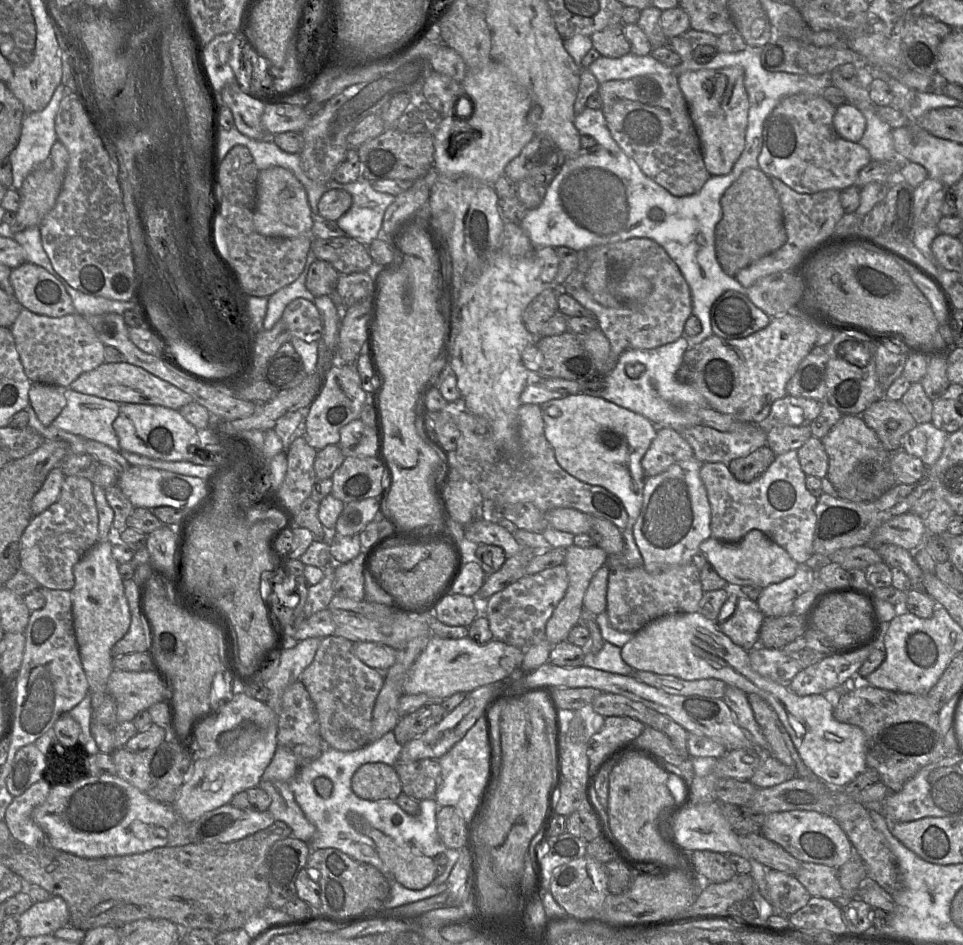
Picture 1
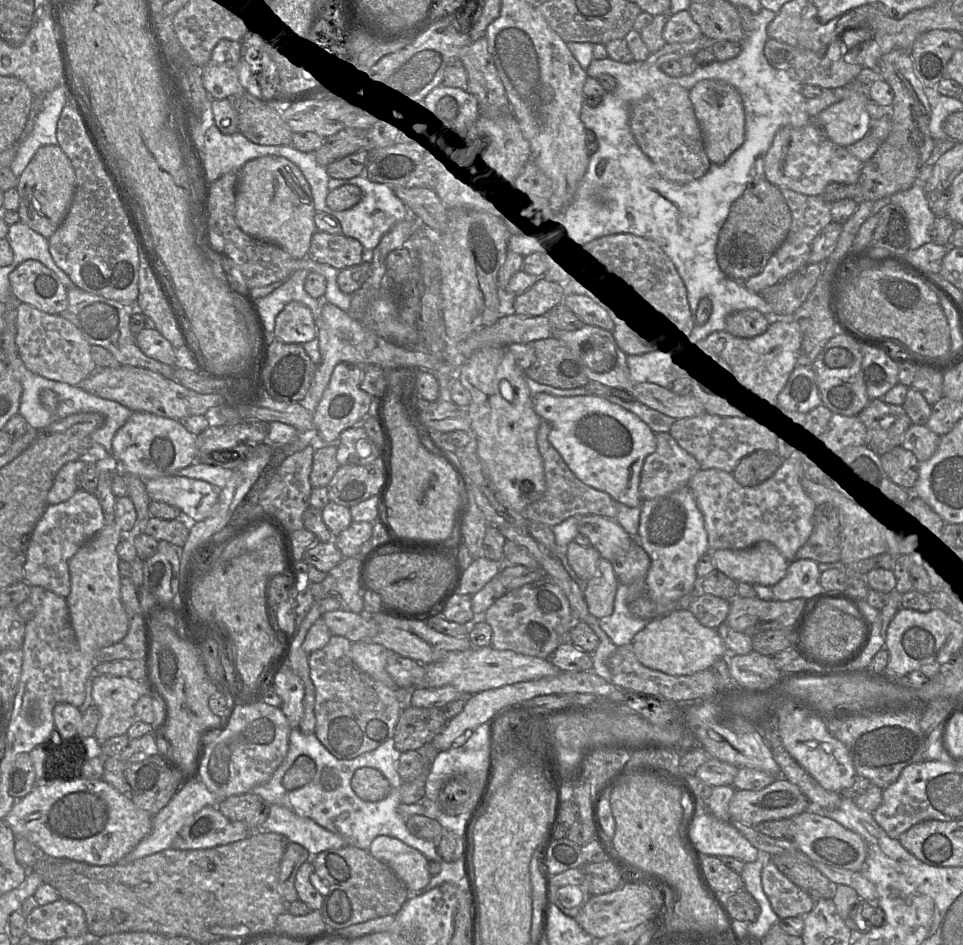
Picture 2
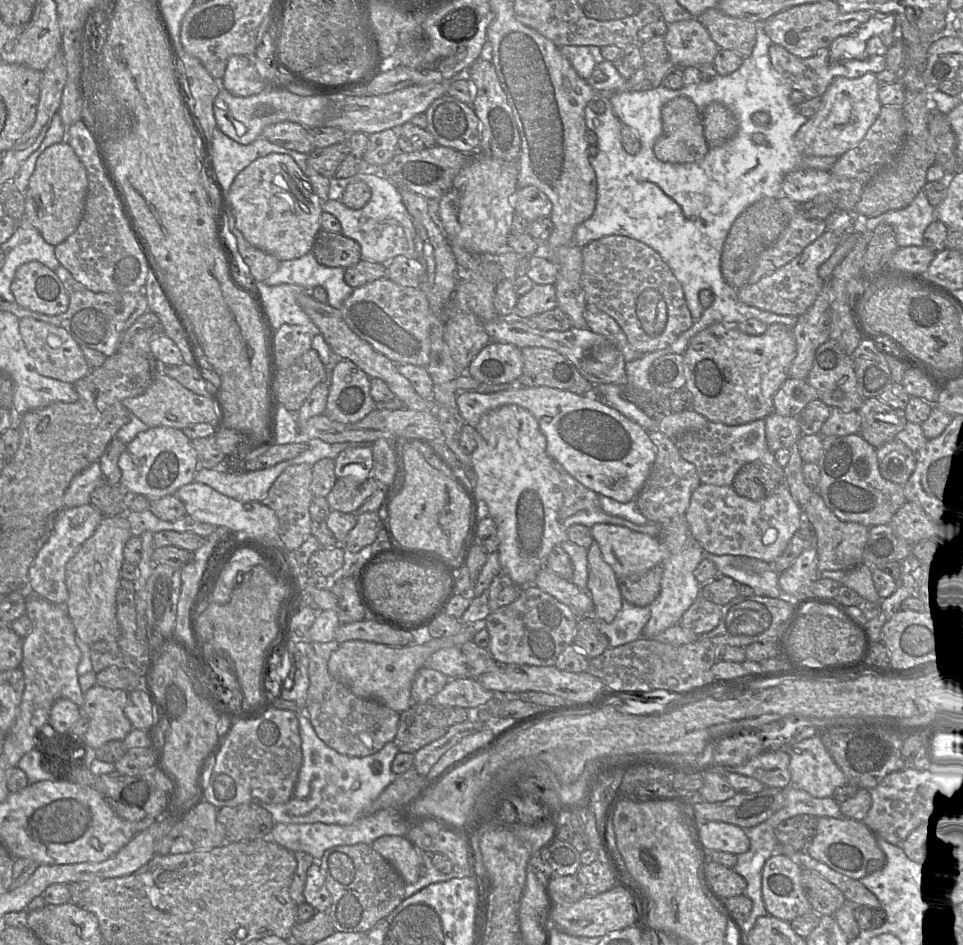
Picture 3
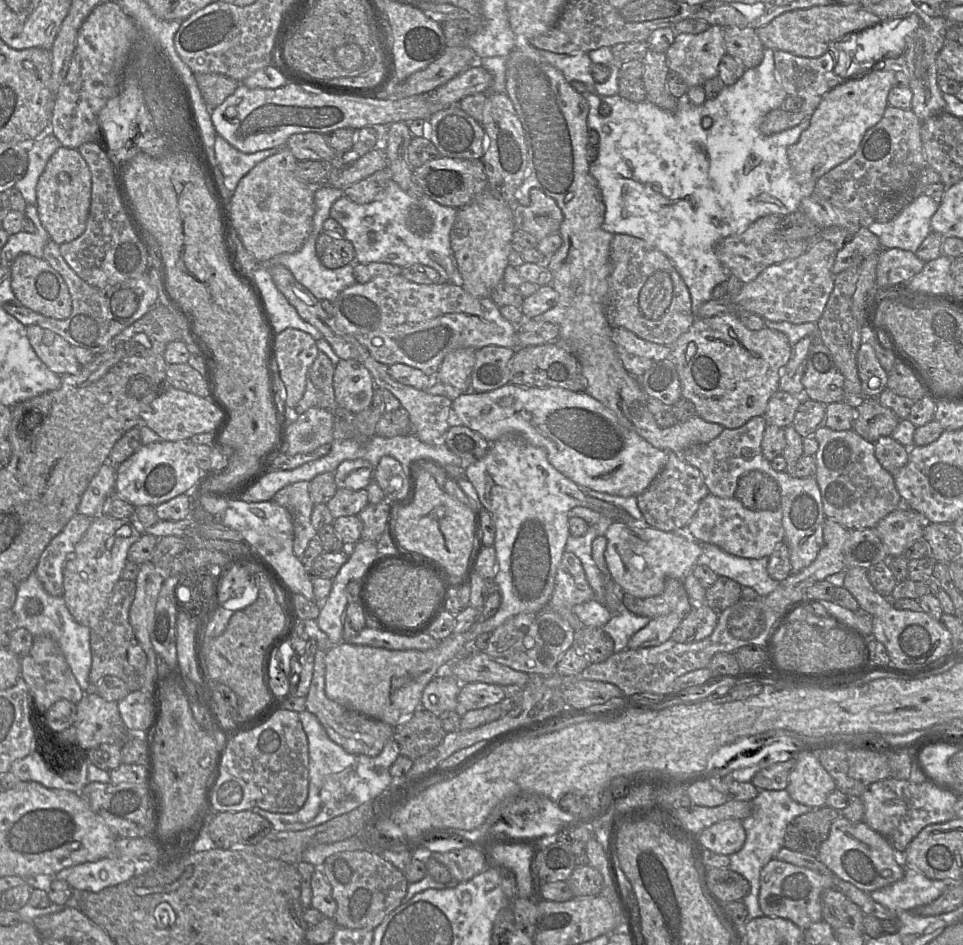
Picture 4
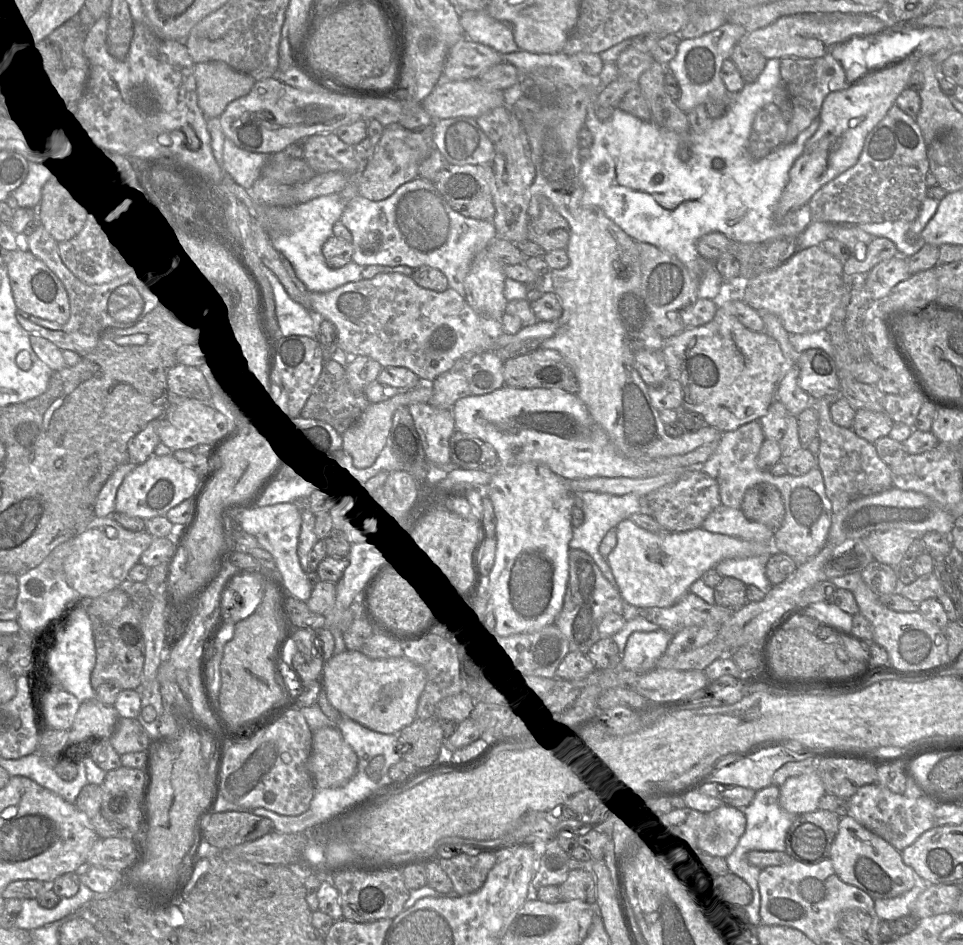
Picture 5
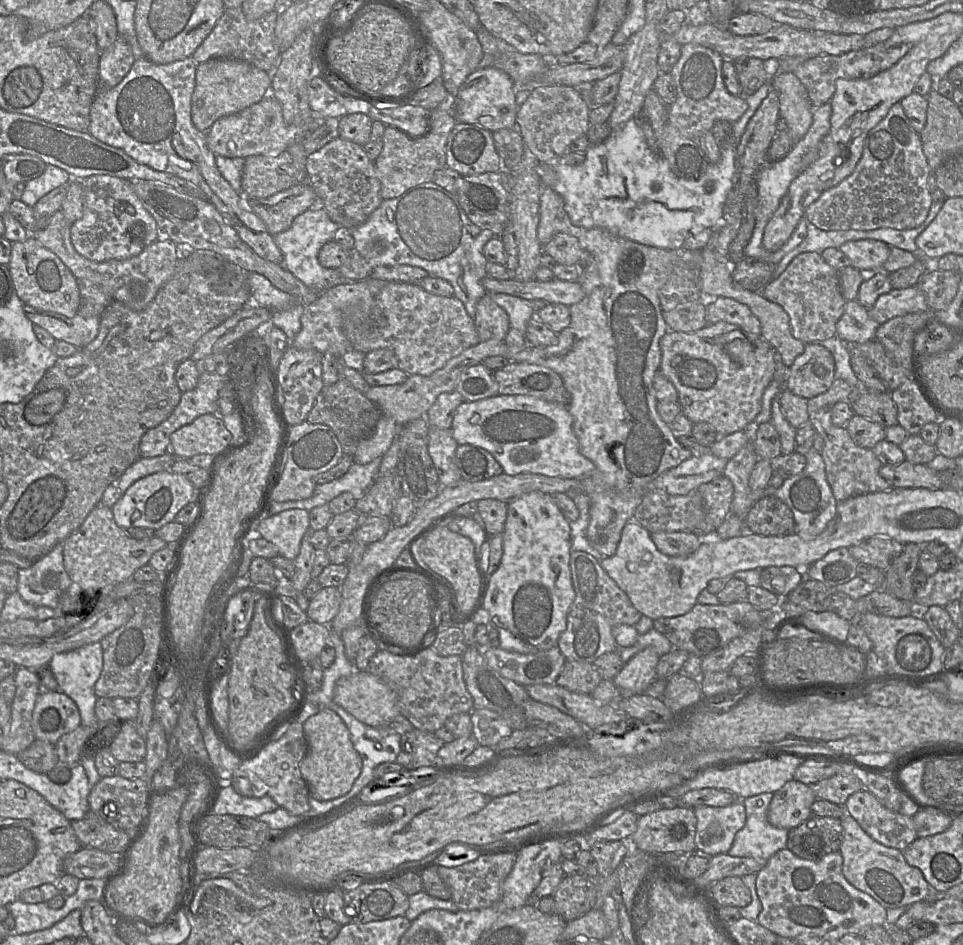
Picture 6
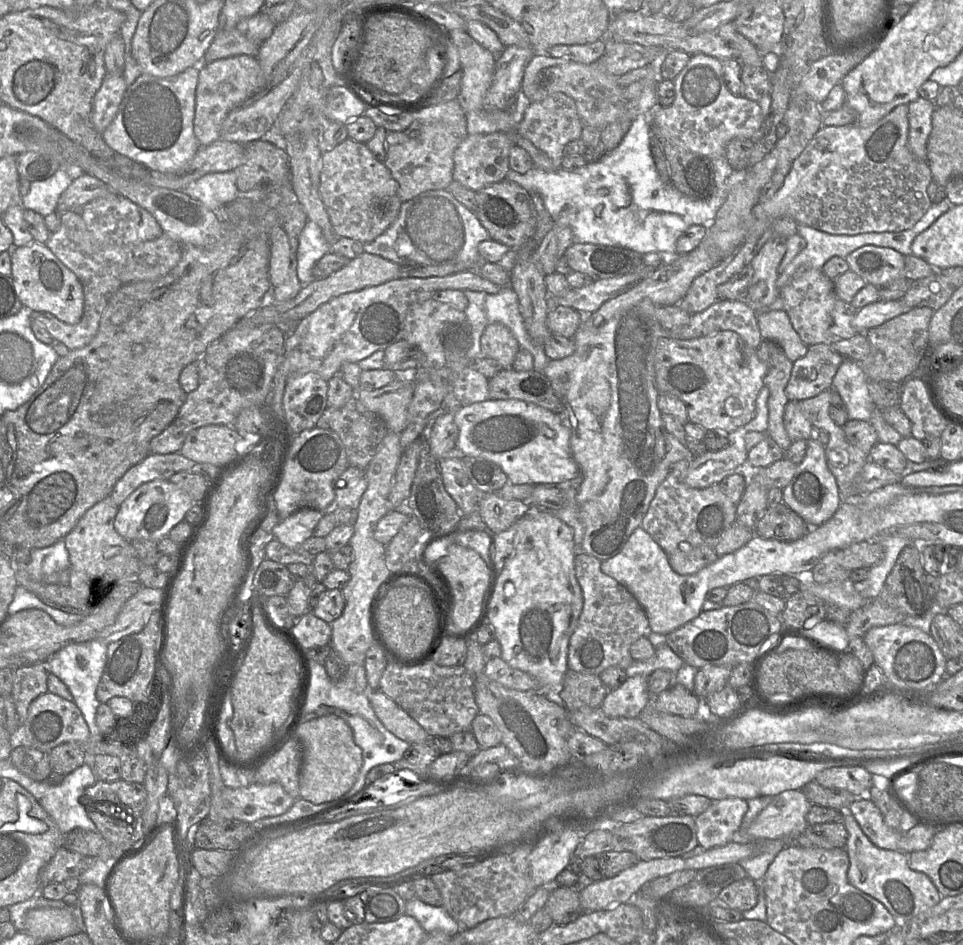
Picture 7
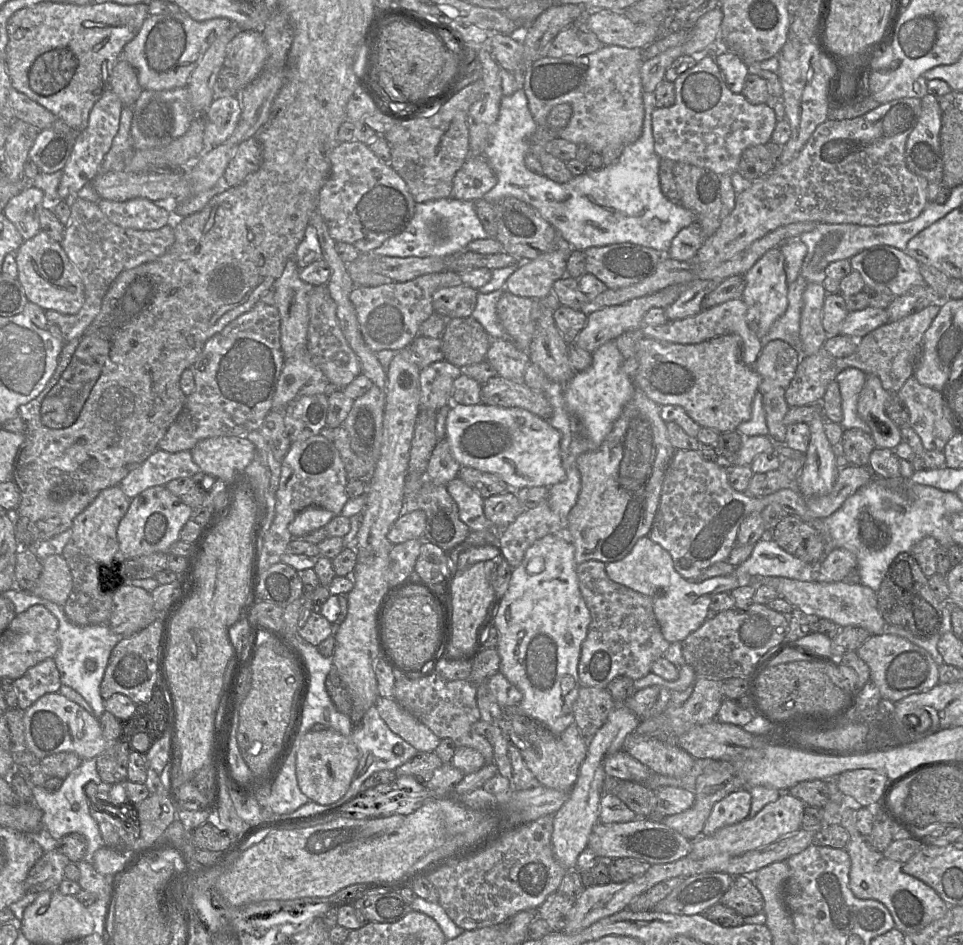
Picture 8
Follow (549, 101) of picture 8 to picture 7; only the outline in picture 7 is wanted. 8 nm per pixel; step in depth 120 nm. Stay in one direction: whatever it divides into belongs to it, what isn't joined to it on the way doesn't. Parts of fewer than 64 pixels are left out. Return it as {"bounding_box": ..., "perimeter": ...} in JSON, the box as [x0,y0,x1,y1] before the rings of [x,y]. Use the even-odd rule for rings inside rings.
{"bounding_box":[521,54,629,129],"perimeter":[[[534,54],[525,67],[521,90],[531,102],[541,101],[556,92],[564,93],[574,100],[583,127],[603,129],[619,119],[629,101],[623,97],[618,77],[607,72],[600,59],[590,64],[581,64],[548,54]]]}

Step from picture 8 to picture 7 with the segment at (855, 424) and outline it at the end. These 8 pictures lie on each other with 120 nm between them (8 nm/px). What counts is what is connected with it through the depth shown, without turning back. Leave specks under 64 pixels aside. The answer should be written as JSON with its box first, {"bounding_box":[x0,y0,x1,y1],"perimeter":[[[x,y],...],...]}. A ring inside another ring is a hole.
{"bounding_box":[832,358,876,422],"perimeter":[[[844,358],[833,378],[832,388],[847,407],[848,421],[870,422],[876,407],[868,391],[868,382],[861,366],[852,359]]]}

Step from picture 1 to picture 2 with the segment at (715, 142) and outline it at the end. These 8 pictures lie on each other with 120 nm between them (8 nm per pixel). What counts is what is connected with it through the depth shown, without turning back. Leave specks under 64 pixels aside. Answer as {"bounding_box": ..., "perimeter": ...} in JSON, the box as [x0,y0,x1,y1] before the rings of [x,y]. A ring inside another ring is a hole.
{"bounding_box":[689,79,745,165],"perimeter":[[[705,79],[689,90],[689,97],[701,129],[707,157],[712,165],[723,164],[745,141],[745,109],[741,95],[727,82]]]}

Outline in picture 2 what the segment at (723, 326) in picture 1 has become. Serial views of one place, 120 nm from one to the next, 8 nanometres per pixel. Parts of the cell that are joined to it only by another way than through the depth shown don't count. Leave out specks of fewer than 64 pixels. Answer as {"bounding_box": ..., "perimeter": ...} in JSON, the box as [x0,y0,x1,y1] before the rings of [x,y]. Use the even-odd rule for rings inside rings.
{"bounding_box":[725,309,771,338],"perimeter":[[[755,309],[733,312],[726,318],[725,331],[741,337],[753,338],[765,333],[771,324],[771,319]]]}

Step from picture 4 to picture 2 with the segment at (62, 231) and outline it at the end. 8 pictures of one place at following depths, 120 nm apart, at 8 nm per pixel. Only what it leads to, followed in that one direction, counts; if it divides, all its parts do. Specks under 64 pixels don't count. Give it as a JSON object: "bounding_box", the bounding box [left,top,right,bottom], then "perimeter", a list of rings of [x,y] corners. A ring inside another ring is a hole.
{"bounding_box":[18,145,76,238],"perimeter":[[[45,145],[38,149],[18,178],[18,215],[20,221],[50,238],[66,217],[76,188],[76,175],[70,159],[59,145]]]}

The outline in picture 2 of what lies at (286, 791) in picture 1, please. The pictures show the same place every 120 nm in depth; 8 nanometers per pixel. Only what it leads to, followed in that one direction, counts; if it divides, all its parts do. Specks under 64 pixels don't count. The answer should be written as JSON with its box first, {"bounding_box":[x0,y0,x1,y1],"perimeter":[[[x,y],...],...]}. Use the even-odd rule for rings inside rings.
{"bounding_box":[262,805,346,856],"perimeter":[[[270,805],[262,830],[284,835],[290,842],[303,846],[311,856],[346,845],[346,840],[307,817],[279,805]]]}

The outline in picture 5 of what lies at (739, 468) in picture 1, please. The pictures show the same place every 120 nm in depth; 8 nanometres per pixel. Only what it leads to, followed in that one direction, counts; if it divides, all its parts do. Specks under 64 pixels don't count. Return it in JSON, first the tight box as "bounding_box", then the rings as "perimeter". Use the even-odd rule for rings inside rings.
{"bounding_box":[741,483,785,532],"perimeter":[[[757,483],[744,494],[741,511],[754,522],[761,523],[774,532],[783,524],[785,506],[780,491],[770,483]]]}

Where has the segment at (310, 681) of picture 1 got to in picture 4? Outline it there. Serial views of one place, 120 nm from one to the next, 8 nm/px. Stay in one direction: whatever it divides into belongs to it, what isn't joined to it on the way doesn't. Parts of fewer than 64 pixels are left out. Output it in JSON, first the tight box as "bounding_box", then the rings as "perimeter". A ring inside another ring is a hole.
{"bounding_box":[306,649,394,756],"perimeter":[[[317,649],[311,685],[306,695],[306,710],[317,717],[328,737],[346,752],[377,756],[394,734],[394,727],[379,720],[350,710],[329,699],[325,692],[325,655],[326,651]]]}

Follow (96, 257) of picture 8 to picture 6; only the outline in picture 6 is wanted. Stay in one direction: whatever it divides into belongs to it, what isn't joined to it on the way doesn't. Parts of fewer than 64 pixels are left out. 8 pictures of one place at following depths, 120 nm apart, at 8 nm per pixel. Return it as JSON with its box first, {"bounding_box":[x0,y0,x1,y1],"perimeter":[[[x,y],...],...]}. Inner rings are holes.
{"bounding_box":[25,210,180,349],"perimeter":[[[59,210],[52,214],[46,228],[30,234],[55,253],[75,276],[80,292],[80,307],[77,314],[65,321],[39,313],[25,313],[25,315],[34,325],[48,331],[55,340],[68,342],[79,349],[96,338],[101,315],[112,302],[121,302],[134,311],[142,311],[152,302],[158,291],[174,275],[180,258],[180,247],[159,233],[158,239],[137,256],[97,262],[85,258],[75,250],[70,238],[71,226],[72,223]]]}

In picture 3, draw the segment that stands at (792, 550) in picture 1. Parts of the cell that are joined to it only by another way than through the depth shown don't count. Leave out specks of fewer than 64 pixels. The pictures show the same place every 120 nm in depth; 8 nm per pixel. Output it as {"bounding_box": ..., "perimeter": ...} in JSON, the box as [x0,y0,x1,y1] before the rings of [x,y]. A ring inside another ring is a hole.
{"bounding_box":[685,482,803,565],"perimeter":[[[785,482],[767,498],[752,501],[739,496],[731,486],[701,483],[692,493],[685,519],[703,549],[715,555],[755,558],[773,565],[794,534],[803,525],[803,512]]]}

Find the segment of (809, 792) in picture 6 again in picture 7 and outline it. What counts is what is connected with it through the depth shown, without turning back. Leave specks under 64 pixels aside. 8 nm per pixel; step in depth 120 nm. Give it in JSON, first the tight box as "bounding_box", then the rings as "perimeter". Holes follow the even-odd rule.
{"bounding_box":[732,790,811,843],"perimeter":[[[787,790],[773,797],[773,800],[757,815],[752,824],[745,830],[741,831],[741,825],[736,837],[732,840],[740,843],[751,841],[765,841],[775,839],[787,839],[801,833],[807,826],[806,815],[811,807],[810,801],[807,799],[802,790]]]}

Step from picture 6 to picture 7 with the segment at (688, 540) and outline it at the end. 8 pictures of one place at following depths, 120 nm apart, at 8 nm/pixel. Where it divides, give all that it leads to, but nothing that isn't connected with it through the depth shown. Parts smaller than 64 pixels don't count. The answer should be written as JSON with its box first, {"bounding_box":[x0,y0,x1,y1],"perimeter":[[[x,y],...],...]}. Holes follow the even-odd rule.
{"bounding_box":[667,543,719,575],"perimeter":[[[681,543],[679,548],[667,556],[672,569],[680,575],[695,574],[714,563],[719,557],[711,547],[704,545],[694,547],[689,543]]]}

